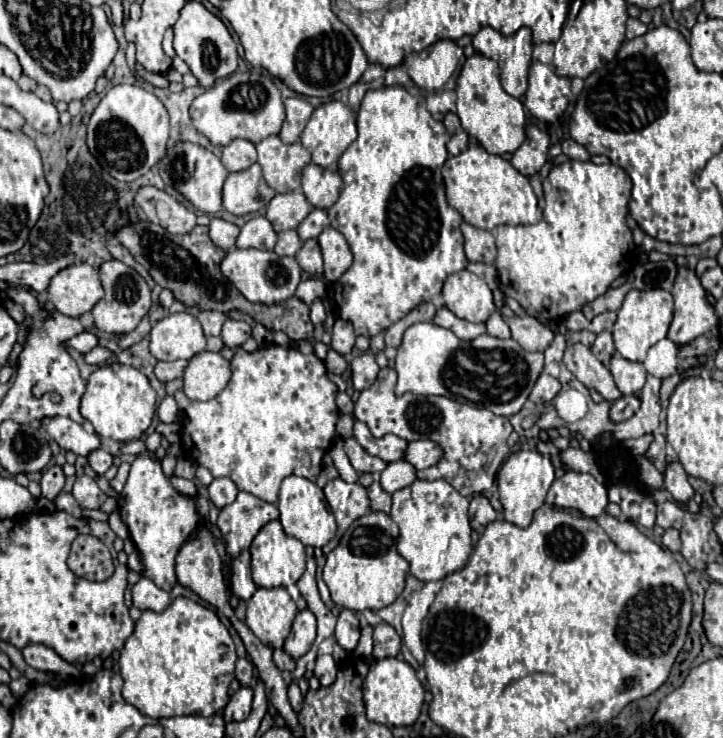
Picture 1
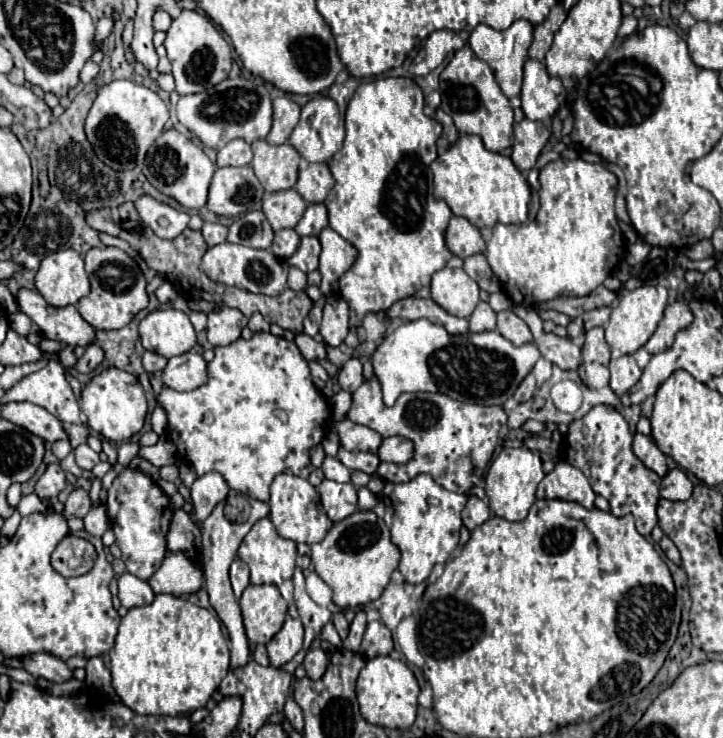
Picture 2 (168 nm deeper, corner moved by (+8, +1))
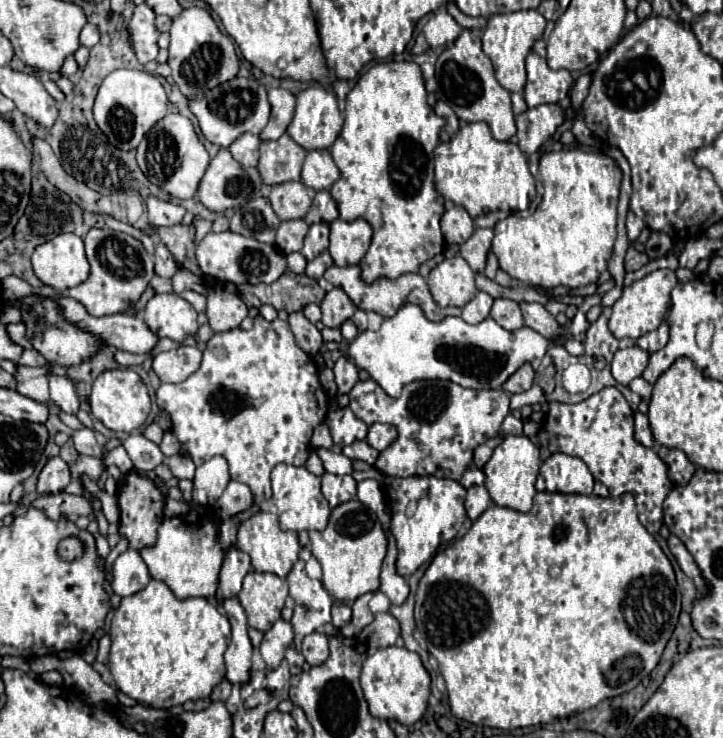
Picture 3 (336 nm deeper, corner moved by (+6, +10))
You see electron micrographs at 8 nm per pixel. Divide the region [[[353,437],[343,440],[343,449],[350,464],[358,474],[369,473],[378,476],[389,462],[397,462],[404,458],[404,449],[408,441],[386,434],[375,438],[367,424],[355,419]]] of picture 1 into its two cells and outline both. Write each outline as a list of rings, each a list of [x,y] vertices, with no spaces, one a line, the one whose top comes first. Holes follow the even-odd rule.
[[[355,419],[353,427],[353,438],[358,441],[358,444],[368,451],[370,455],[376,456],[384,460],[384,462],[397,462],[404,458],[404,449],[408,441],[395,436],[395,434],[386,434],[380,438],[375,438],[370,433],[370,429],[367,424]]]
[[[353,437],[343,440],[343,449],[359,475],[369,473],[378,476],[388,466],[388,463],[381,458],[370,455]]]

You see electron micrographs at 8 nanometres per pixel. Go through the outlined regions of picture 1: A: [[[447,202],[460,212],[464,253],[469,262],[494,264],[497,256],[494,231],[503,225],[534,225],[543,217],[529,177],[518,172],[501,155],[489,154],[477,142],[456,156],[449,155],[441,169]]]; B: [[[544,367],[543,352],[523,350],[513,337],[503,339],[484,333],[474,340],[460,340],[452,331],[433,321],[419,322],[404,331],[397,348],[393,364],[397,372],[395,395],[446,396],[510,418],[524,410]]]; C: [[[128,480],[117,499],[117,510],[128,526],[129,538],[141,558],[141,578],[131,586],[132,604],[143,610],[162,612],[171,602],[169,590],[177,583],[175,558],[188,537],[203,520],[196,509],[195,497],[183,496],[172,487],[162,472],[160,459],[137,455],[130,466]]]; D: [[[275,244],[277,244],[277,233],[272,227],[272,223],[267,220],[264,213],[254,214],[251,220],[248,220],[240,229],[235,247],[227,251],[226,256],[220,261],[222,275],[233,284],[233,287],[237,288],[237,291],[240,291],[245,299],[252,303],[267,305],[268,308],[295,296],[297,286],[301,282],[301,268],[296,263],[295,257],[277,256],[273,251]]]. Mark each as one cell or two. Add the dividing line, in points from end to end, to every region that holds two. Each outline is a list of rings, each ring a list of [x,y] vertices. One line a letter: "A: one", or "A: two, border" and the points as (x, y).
A: two, border (463, 221), (465, 220), (476, 227), (493, 232)
B: one
C: two, border (141, 577), (148, 577), (168, 591)
D: two, border (235, 247), (256, 247), (272, 251)

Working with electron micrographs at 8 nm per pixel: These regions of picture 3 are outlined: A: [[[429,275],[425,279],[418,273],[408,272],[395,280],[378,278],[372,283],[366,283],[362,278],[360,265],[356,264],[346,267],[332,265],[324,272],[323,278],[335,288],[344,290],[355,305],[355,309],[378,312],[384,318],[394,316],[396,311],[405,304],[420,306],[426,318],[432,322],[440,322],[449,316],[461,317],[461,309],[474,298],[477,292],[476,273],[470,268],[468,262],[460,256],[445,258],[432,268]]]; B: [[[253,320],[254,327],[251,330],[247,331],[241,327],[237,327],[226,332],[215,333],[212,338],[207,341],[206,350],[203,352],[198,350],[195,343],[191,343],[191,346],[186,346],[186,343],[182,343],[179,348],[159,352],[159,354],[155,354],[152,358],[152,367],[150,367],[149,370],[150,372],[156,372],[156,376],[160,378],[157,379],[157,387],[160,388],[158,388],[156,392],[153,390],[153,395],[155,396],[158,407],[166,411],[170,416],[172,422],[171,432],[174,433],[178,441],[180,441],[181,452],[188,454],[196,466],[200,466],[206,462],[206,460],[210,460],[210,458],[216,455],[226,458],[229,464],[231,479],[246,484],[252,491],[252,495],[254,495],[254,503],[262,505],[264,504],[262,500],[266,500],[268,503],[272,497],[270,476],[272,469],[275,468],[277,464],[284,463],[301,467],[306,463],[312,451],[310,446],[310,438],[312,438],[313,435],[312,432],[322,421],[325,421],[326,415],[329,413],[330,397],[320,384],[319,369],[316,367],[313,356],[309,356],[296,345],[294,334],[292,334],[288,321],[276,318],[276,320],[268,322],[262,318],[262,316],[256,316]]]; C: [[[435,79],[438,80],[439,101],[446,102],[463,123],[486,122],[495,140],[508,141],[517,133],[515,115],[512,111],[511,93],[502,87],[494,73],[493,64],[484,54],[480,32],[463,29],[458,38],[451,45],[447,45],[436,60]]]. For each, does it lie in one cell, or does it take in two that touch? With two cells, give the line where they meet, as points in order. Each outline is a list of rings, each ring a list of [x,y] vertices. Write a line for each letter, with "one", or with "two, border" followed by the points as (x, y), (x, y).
A: two, border (426, 279), (425, 282), (432, 298), (441, 307), (454, 305), (460, 309)
B: two, border (203, 352), (197, 368), (182, 381), (177, 383), (158, 383)
C: one

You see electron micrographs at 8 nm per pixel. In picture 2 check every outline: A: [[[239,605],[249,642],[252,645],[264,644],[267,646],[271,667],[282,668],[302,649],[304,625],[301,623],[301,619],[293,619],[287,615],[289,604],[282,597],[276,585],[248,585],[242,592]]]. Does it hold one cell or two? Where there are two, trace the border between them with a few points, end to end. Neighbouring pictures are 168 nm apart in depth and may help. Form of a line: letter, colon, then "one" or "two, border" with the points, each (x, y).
A: two, border (287, 615), (278, 630), (267, 645)

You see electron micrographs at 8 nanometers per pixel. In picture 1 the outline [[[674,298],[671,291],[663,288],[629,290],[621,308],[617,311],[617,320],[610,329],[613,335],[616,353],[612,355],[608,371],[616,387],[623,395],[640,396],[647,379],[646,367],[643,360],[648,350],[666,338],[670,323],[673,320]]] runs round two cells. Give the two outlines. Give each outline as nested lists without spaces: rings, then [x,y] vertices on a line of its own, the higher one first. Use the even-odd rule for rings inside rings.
[[[663,288],[629,290],[621,308],[617,311],[617,320],[610,329],[613,335],[615,351],[626,360],[643,363],[648,350],[666,338],[673,320],[674,298],[671,291]]]
[[[616,352],[609,362],[608,371],[623,395],[635,397],[634,394],[637,394],[638,397],[642,394],[647,379],[647,371],[643,363],[626,360]]]

